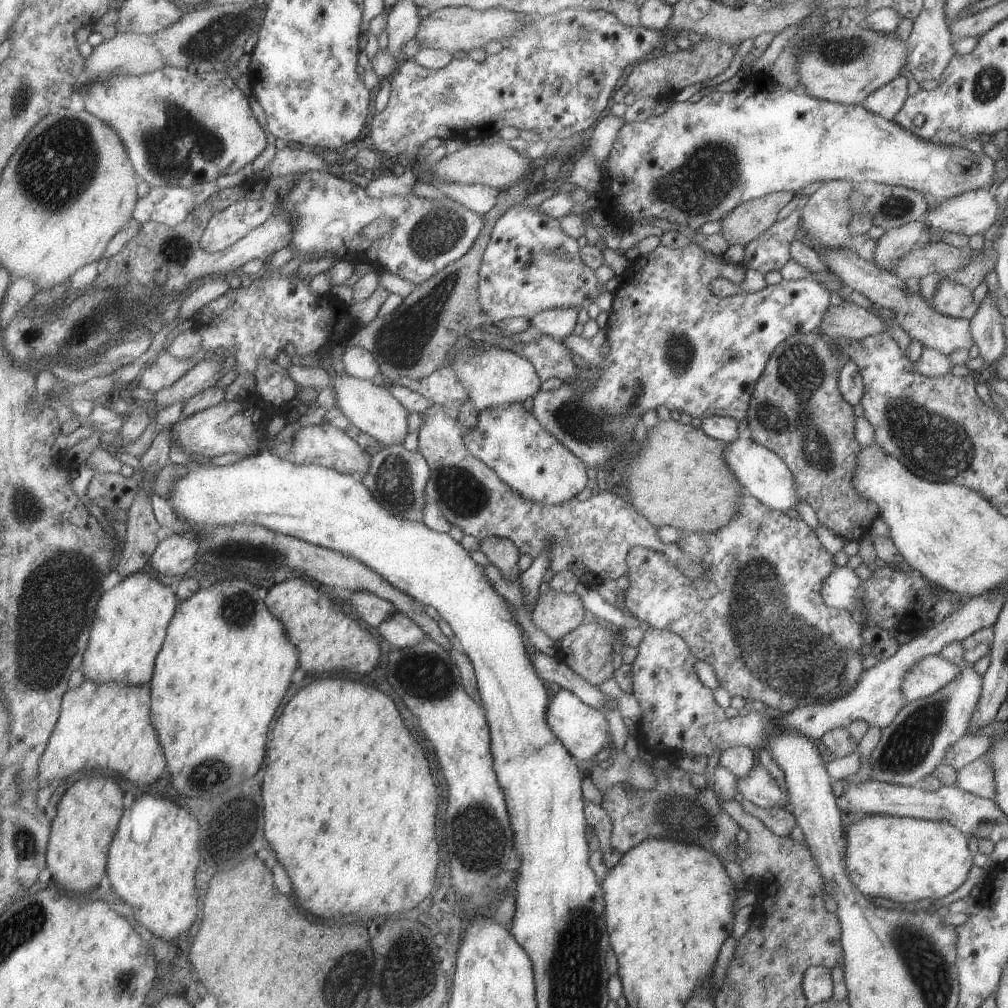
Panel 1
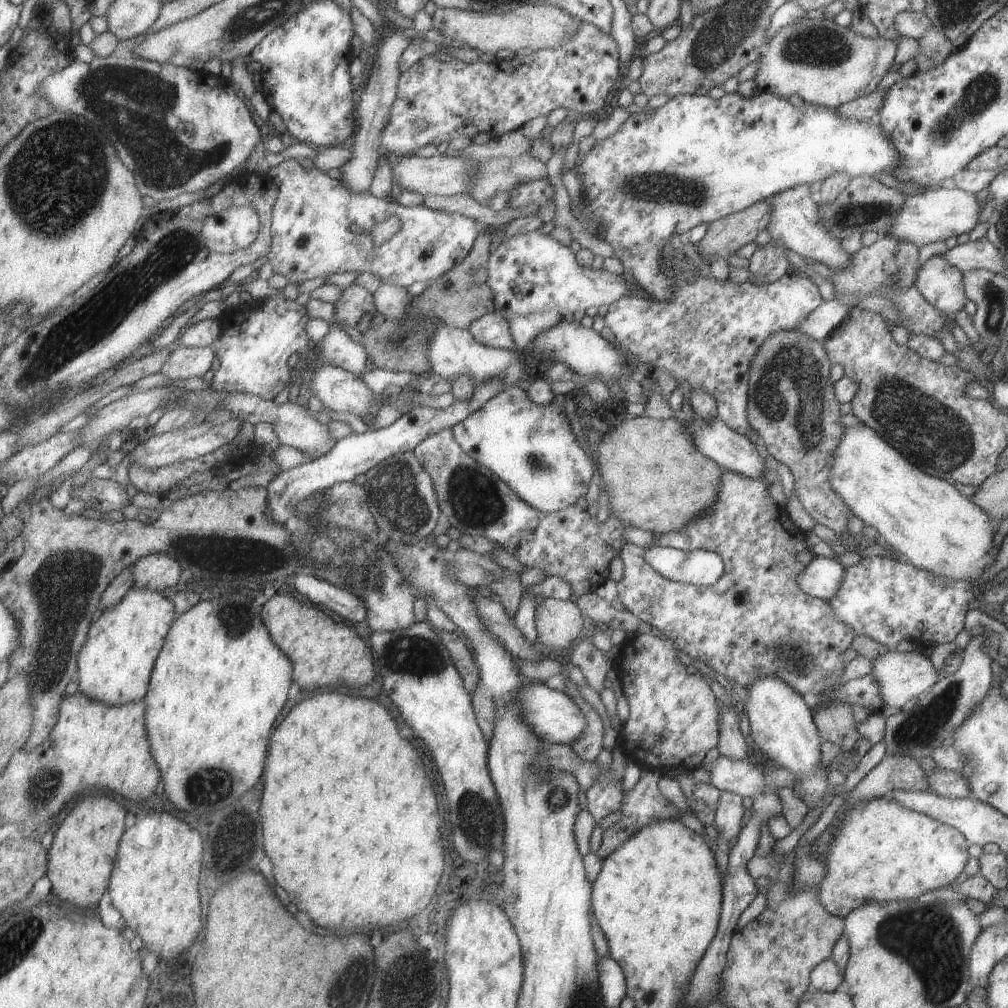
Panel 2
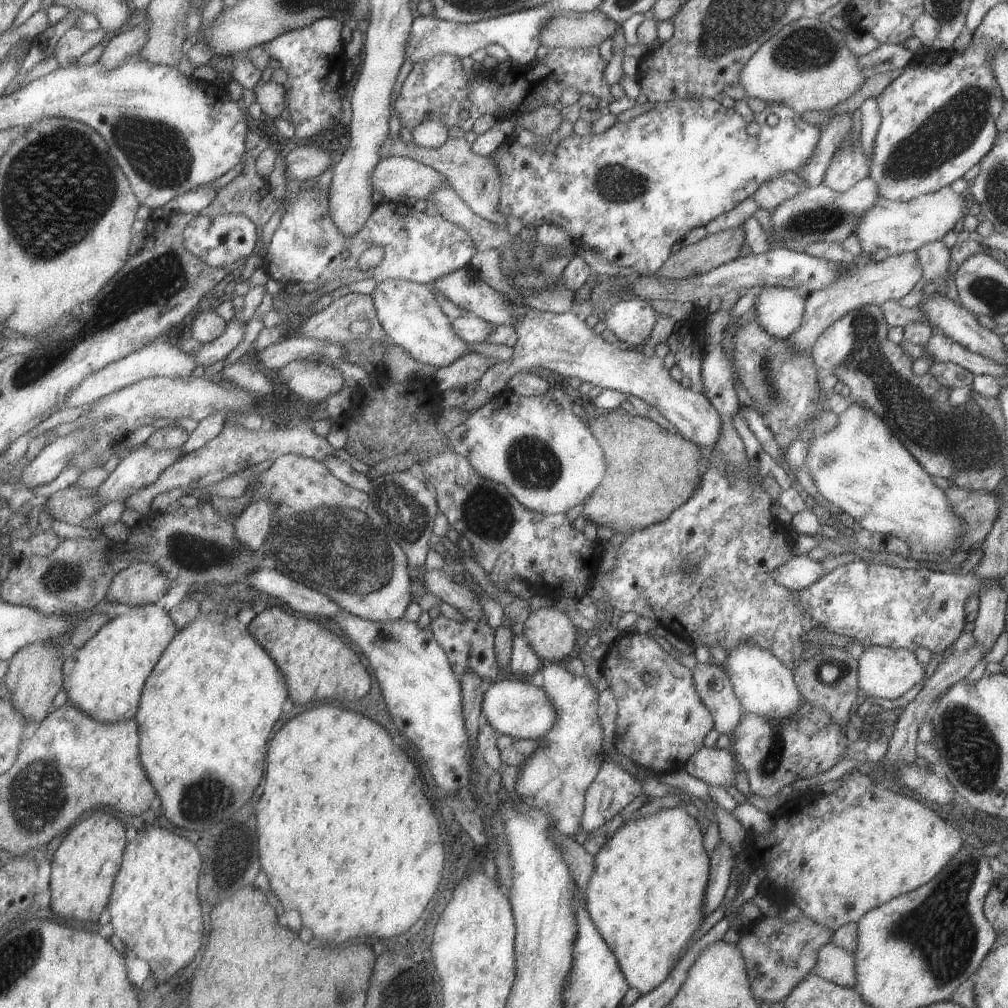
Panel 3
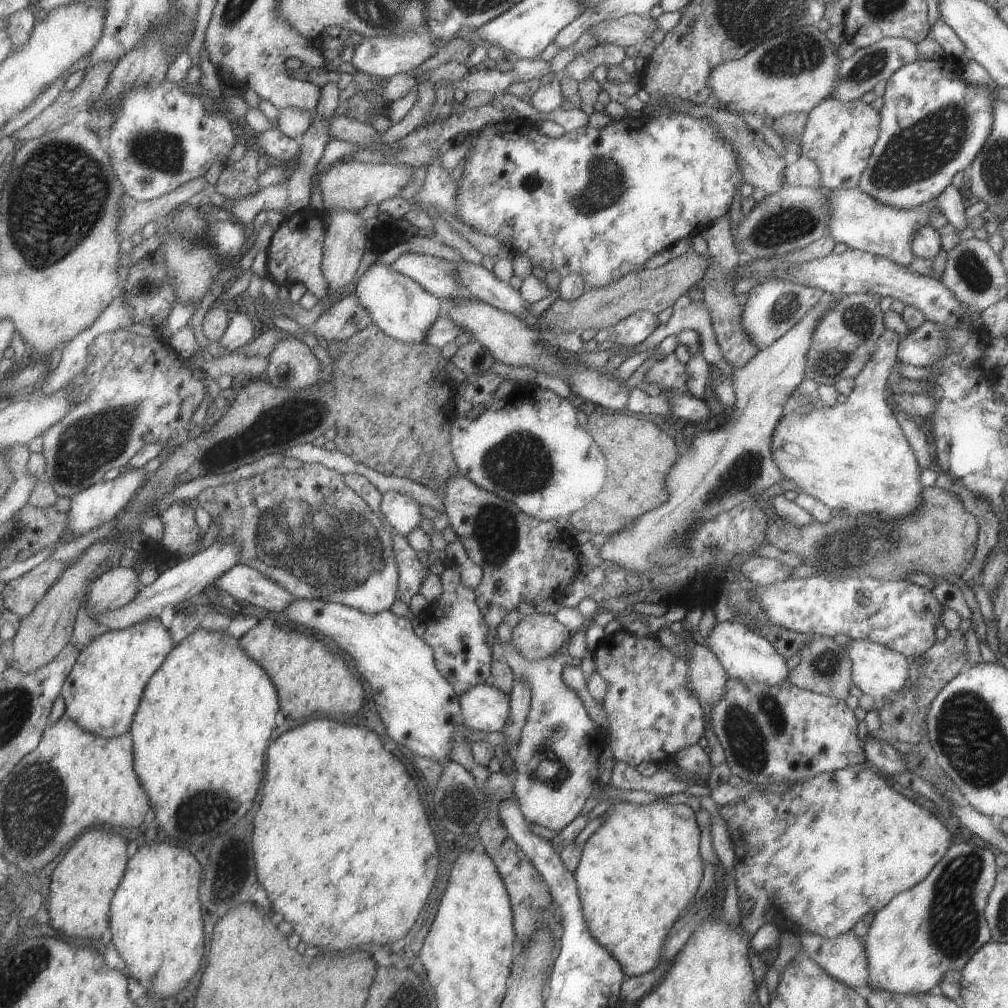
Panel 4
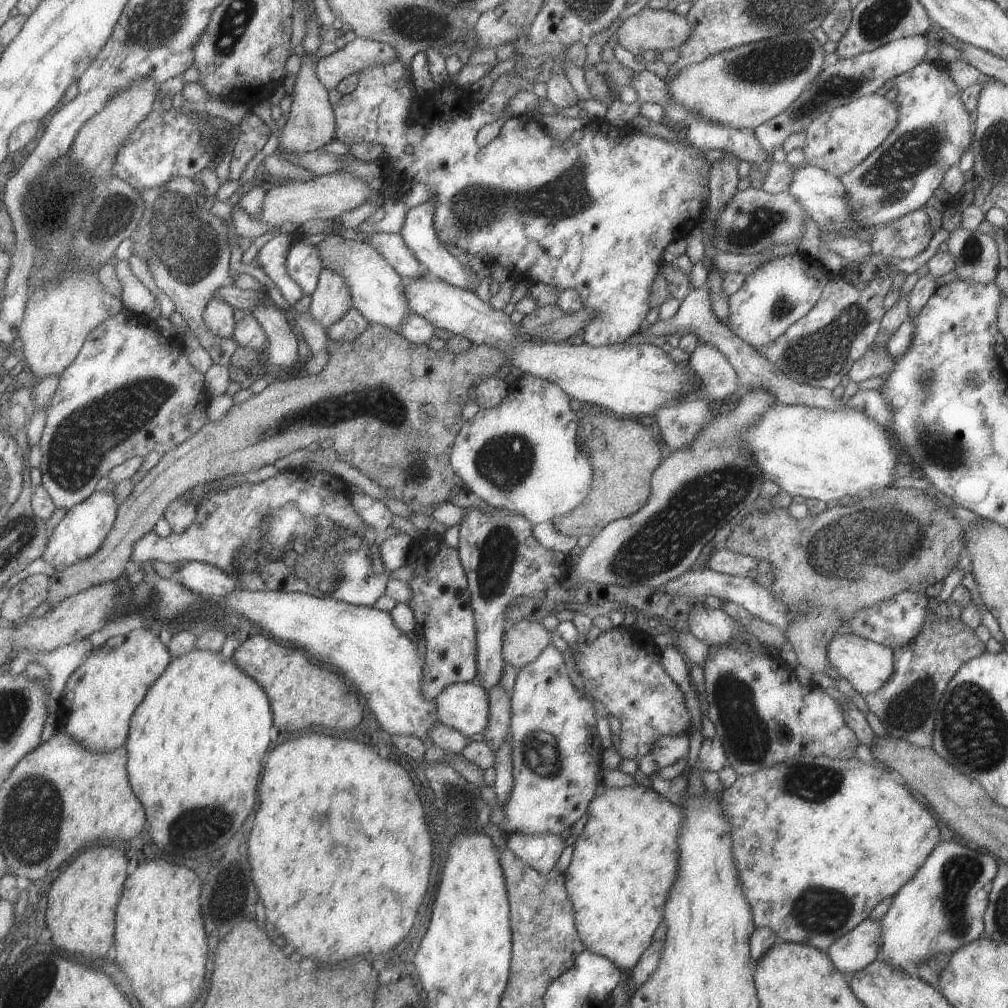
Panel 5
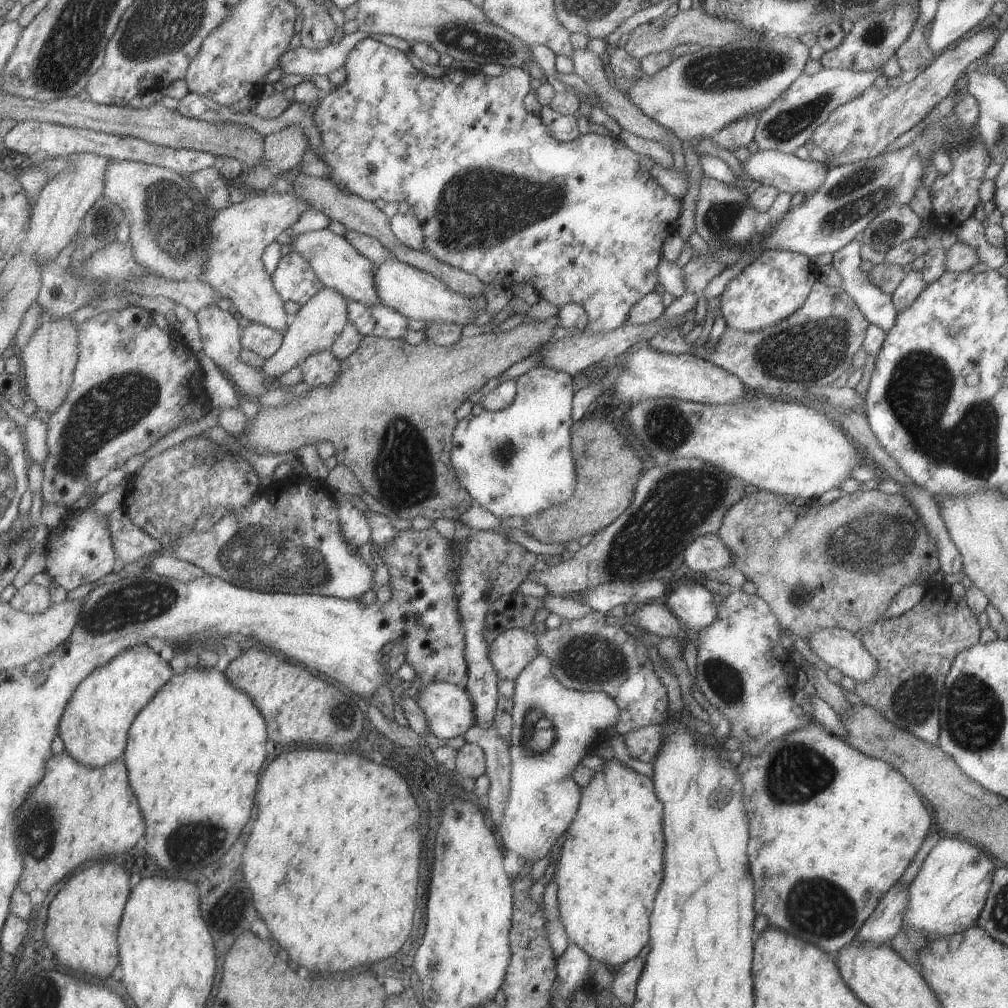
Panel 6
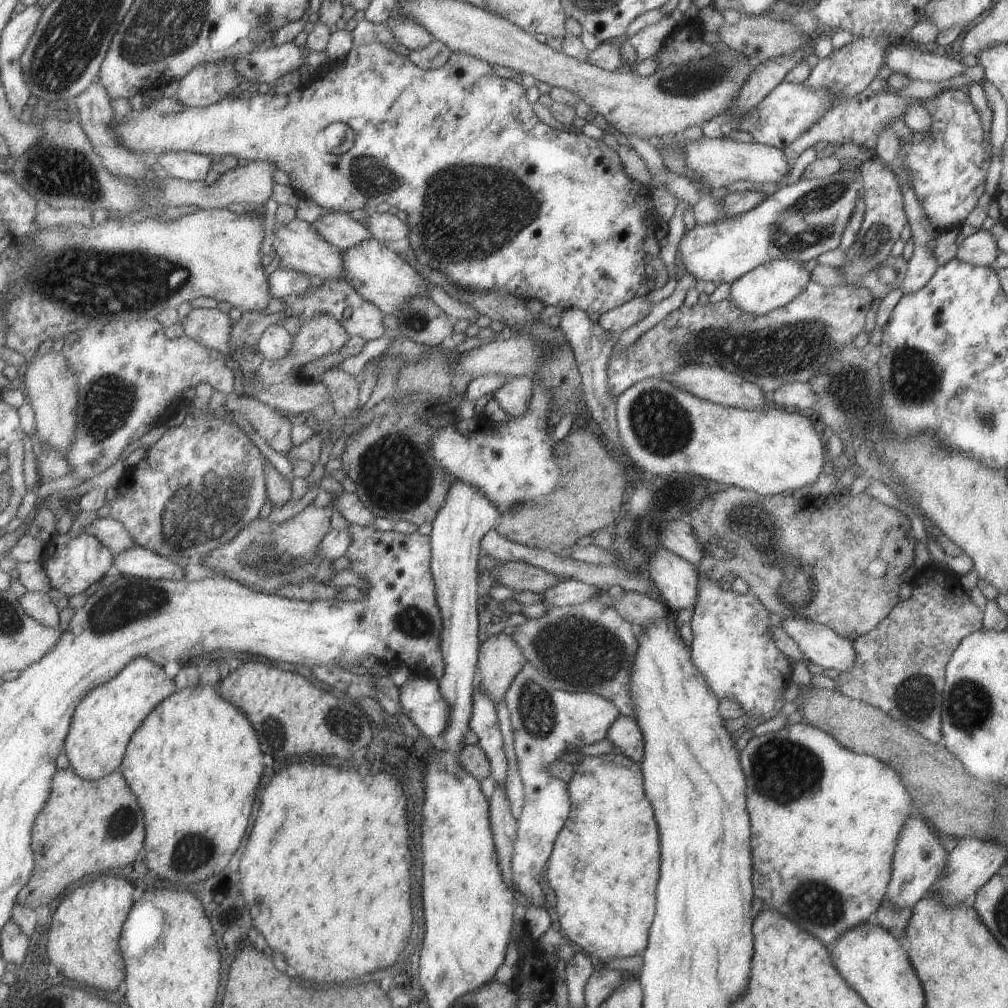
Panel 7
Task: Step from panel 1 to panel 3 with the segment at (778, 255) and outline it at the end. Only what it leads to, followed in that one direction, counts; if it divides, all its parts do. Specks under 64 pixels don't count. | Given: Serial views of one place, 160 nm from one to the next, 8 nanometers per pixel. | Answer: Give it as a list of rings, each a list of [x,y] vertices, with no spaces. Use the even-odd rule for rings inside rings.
[[[751,287],[747,289],[747,294],[743,297],[735,297],[733,301],[733,306],[729,310],[723,310],[720,306],[714,306],[707,316],[703,319],[700,326],[700,332],[698,340],[701,344],[700,355],[702,358],[701,365],[701,378],[702,378],[702,392],[705,398],[713,405],[716,410],[720,420],[720,429],[717,440],[715,441],[714,448],[711,452],[707,452],[707,458],[711,462],[710,468],[702,475],[698,485],[695,490],[688,496],[688,499],[680,504],[673,512],[670,512],[664,519],[661,519],[655,524],[650,524],[649,526],[643,527],[641,530],[633,531],[626,536],[623,536],[623,540],[619,545],[615,547],[615,565],[612,570],[606,572],[597,572],[590,584],[590,589],[588,594],[596,603],[599,600],[606,601],[609,609],[618,609],[621,612],[636,612],[641,617],[647,617],[659,622],[663,628],[669,630],[675,636],[685,636],[687,640],[696,645],[698,643],[705,644],[708,648],[711,645],[718,645],[724,651],[727,651],[732,647],[732,645],[740,643],[741,641],[747,641],[748,643],[757,645],[758,647],[769,650],[775,658],[778,658],[789,670],[794,670],[794,668],[800,663],[799,655],[803,652],[801,639],[806,637],[807,632],[812,628],[819,627],[816,625],[803,611],[796,607],[794,600],[792,599],[792,592],[787,590],[784,586],[778,585],[771,578],[771,571],[781,563],[784,563],[789,557],[789,547],[793,543],[793,539],[788,536],[786,526],[781,525],[780,522],[775,518],[774,515],[774,505],[772,505],[772,500],[769,495],[763,491],[760,487],[760,482],[762,477],[760,477],[755,471],[751,471],[746,463],[746,456],[744,451],[744,444],[742,443],[741,437],[737,434],[735,427],[733,426],[733,417],[738,412],[740,403],[735,397],[735,390],[733,388],[733,371],[732,366],[729,362],[728,355],[725,353],[723,346],[721,345],[721,340],[723,340],[723,332],[729,327],[731,328],[737,319],[745,317],[749,312],[752,312],[752,306],[755,302],[757,293],[760,287]],[[725,467],[727,470],[725,470]],[[738,470],[747,470],[750,475],[750,480],[756,482],[754,486],[751,486],[746,480],[746,475],[743,475]],[[725,474],[731,474],[732,479],[727,478]],[[684,562],[693,562],[692,568],[689,567],[688,571],[684,567]]]

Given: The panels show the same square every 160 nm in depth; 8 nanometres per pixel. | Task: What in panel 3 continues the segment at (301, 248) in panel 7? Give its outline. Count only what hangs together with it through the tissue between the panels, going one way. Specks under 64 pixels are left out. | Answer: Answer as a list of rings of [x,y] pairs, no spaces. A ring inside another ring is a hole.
[[[388,278],[378,282],[369,295],[387,338],[416,361],[444,367],[468,351],[466,343],[453,334],[451,320],[439,309],[428,285]]]

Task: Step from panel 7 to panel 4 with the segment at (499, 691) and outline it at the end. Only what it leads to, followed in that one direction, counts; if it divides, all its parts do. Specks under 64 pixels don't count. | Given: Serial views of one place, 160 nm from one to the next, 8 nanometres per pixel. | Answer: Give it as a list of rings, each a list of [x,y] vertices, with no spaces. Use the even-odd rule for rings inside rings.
[[[548,613],[524,615],[511,629],[510,645],[528,661],[551,656],[564,649],[570,630]]]

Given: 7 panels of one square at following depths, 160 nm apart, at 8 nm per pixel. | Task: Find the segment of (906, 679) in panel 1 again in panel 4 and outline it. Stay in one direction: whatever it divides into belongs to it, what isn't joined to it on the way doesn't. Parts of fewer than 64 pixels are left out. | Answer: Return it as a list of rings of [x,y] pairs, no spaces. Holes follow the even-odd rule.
[[[851,639],[847,646],[842,646],[850,660],[851,680],[863,694],[872,696],[873,699],[881,699],[901,688],[908,675],[909,659],[902,654],[889,650],[875,642]]]

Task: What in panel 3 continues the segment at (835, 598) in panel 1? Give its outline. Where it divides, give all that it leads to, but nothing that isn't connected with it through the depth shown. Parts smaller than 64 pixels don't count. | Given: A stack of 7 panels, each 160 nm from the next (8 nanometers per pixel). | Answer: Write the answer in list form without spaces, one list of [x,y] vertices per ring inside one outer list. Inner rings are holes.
[[[803,554],[789,557],[784,563],[777,565],[771,571],[771,578],[787,590],[796,591],[809,586],[824,574],[825,570],[819,562],[810,560]]]

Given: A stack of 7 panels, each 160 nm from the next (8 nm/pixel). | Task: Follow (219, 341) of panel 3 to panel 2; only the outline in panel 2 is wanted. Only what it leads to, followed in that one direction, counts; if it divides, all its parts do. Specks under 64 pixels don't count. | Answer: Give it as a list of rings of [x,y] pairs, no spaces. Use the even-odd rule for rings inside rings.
[[[209,347],[177,348],[161,368],[161,374],[168,379],[185,380],[189,378],[201,379],[219,360],[215,350]]]

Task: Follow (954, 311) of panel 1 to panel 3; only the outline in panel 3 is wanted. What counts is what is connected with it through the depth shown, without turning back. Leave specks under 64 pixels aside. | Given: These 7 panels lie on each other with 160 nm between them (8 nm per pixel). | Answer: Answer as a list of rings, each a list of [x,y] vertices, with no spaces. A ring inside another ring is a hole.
[[[936,240],[923,243],[916,251],[922,268],[925,283],[933,282],[937,287],[946,290],[947,264],[949,264],[949,249],[943,241]]]

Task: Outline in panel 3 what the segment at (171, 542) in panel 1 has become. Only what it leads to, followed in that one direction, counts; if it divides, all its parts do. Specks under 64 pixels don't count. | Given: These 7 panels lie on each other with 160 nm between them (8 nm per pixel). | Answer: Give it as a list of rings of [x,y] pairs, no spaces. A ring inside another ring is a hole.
[[[133,563],[113,578],[107,600],[123,607],[159,604],[168,588],[168,578],[153,563]]]

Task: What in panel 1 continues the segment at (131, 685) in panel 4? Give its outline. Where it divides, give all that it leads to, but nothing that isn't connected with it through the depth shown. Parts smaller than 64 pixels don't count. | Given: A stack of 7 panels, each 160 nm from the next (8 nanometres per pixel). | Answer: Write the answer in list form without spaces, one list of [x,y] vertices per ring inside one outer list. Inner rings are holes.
[[[143,571],[122,579],[105,591],[96,610],[81,668],[85,680],[91,679],[98,685],[121,682],[133,687],[151,683],[157,657],[168,638],[168,628],[180,601],[169,586]]]

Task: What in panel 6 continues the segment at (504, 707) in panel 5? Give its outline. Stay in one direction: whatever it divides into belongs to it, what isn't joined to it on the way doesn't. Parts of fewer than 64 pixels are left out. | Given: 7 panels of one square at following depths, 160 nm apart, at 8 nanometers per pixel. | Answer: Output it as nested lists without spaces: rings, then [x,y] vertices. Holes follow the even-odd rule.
[[[475,723],[463,734],[465,743],[475,743],[483,751],[485,757],[486,776],[489,787],[486,809],[495,828],[503,818],[503,811],[507,806],[510,781],[510,756],[508,746],[497,736],[494,724],[482,729]]]

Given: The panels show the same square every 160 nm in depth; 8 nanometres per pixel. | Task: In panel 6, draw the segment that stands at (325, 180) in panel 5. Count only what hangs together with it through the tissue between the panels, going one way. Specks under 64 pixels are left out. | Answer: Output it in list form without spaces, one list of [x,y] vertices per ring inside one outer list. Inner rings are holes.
[[[249,193],[245,200],[229,208],[221,209],[214,217],[205,218],[203,226],[208,227],[208,259],[204,264],[202,278],[228,304],[233,304],[239,316],[245,316],[250,323],[268,326],[278,331],[285,330],[290,317],[283,308],[283,301],[271,284],[269,274],[261,264],[263,250],[275,240],[275,236],[300,217],[299,214],[309,209],[307,203],[291,193]]]

